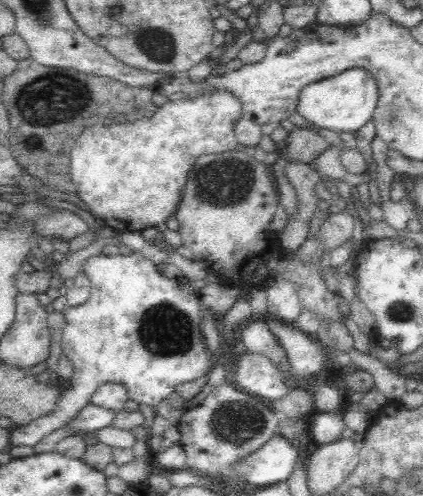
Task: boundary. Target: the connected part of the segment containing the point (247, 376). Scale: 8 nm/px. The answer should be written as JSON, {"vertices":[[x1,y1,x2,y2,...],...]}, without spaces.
{"vertices":[[247,351,238,358,234,385,241,391,259,396,268,404,293,391,269,358]]}

